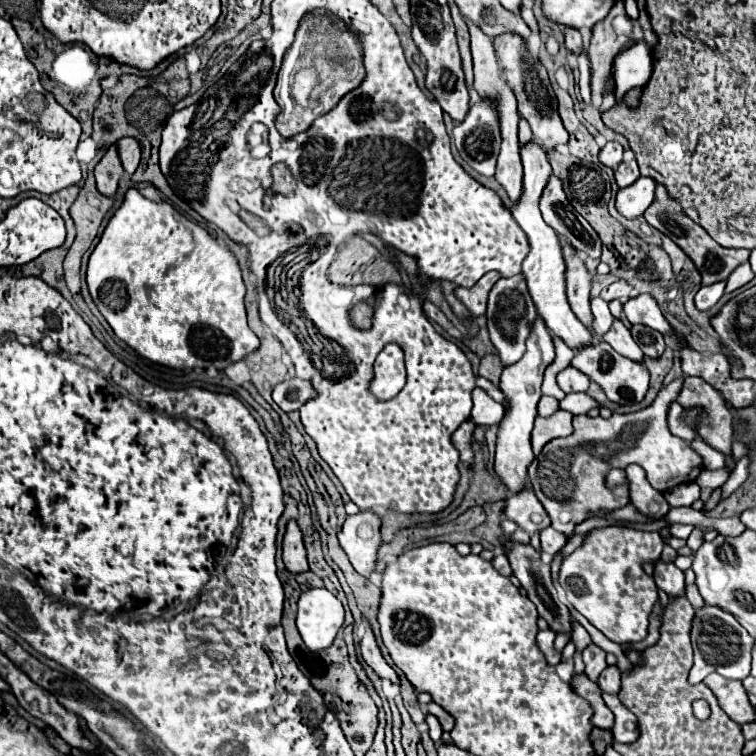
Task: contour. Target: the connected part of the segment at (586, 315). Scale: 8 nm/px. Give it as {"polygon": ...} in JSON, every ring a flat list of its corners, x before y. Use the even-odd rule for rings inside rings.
{"polygon":[[561,237,563,245,563,257,567,263,567,299,577,315,577,319,593,331,593,313,589,307,589,287,591,287,591,275,583,265,583,259,577,255,577,251]]}

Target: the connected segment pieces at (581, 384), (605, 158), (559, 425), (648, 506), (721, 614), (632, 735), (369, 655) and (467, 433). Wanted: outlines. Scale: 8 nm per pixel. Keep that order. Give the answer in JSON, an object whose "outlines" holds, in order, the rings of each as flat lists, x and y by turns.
{"outlines":[[[565,367,559,375,557,375,557,383,565,393,573,393,573,391,587,391,589,389,589,377,585,377,585,373,581,373,575,367]],[[607,143,599,153,599,161,611,169,617,169,621,159,623,159,623,147,619,143]],[[557,411,551,417,537,417,535,427,531,433,531,445,533,455,539,455,543,445,555,437,565,437,573,431,573,413,569,411]],[[629,465,627,479,631,481,631,503,649,517,661,517,669,511,669,503,665,501,663,493,657,493,653,485,649,485,645,471,639,465]],[[709,605,699,609,693,619,691,643,693,643,693,651,695,651,695,663,689,673,691,685,701,683,713,671,727,679,739,679,739,681,743,681,749,675,751,651,753,651,755,639,747,633,745,627,741,627,741,623,737,623,737,619,731,613,727,613,719,607,709,607]],[[603,693,603,699,605,699,607,707,615,715,615,725,613,725,613,737,615,737,615,741,617,743,633,743,639,737,637,717,627,707,623,707,621,701,615,695]],[[367,627,365,635,363,635,363,639,361,639,361,655,363,655,365,663,367,663,379,677,389,679,391,683,399,683,399,675,397,675,397,673,387,665,387,661,383,659,371,627]],[[469,419,469,421,465,421,463,425,459,425,459,429,451,435,453,447,461,453,461,461,463,461,463,463,469,463,469,465,473,463,473,451,471,451,473,429,475,429,475,423]]]}

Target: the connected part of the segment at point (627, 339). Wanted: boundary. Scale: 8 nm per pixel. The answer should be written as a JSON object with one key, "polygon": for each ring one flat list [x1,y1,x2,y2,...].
{"polygon":[[619,319,613,321,611,329,605,333,603,339,605,339,617,353,621,353,621,355,625,355,625,357,629,357,629,359,633,359,633,361,639,361,639,363,643,361,643,351,639,349,639,345,633,341,629,329,627,329]]}

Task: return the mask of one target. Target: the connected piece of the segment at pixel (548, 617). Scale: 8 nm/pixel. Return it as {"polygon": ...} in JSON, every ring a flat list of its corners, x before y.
{"polygon":[[507,537,505,539,505,545,511,549,507,553,509,557,509,563,511,563,511,569,513,569,513,575,519,579,519,583,525,587,527,591,527,597,535,603,537,611,539,611,539,617,543,617,547,623,549,623,549,629,555,629,555,633,571,633,571,613,567,609,567,605,559,599,559,593,557,593,557,587,551,579,551,569,549,565,541,563,541,555,531,547,531,545,521,545,521,543,511,543]]}

